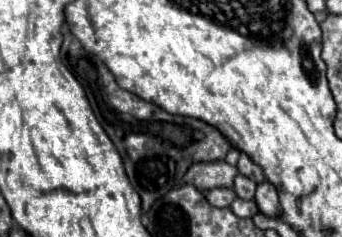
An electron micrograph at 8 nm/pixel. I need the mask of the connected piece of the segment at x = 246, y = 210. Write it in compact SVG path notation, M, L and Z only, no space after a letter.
M235 199L235 201L229 205L229 209L231 209L231 211L233 211L237 217L243 217L243 219L257 215L257 205L255 205L255 201Z

